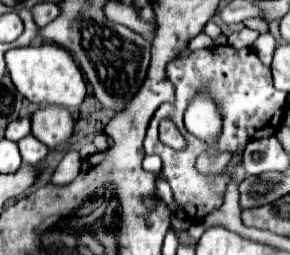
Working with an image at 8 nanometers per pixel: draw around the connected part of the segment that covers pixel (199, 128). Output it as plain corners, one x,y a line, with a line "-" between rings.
199,94
193,98
191,106
185,112
185,126
191,134
201,138
209,144
209,152
215,154
213,144
217,142
217,136
221,132
221,116
217,106
207,94

